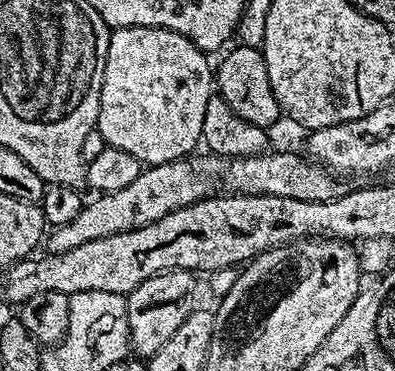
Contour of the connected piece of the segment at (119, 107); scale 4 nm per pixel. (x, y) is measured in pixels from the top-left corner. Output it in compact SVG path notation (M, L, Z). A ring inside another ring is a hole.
M118 27L109 36L107 45L107 61L103 69L103 89L101 90L101 100L99 101L99 117L97 118L96 131L101 134L103 141L110 147L123 149L125 153L131 153L142 165L152 165L154 163L170 163L176 159L186 158L194 150L196 143L202 142L201 130L203 129L203 113L207 113L207 101L215 91L215 71L209 67L210 56L201 51L187 37L175 33L171 29L162 27Z

